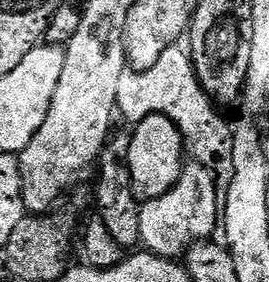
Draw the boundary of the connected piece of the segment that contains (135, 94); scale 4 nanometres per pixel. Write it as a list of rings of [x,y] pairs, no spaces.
[[[176,45],[167,49],[151,70],[123,71],[121,84],[117,89],[116,110],[131,125],[137,125],[141,120],[155,114],[171,119],[183,135],[190,152],[192,149],[194,162],[213,173],[215,187],[221,193],[226,193],[233,179],[234,128],[217,113],[216,104],[205,94],[196,76],[190,54],[181,48],[182,46]]]

